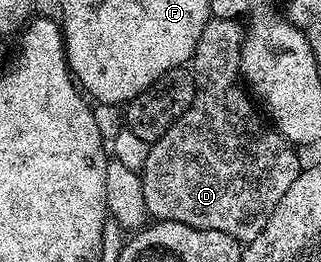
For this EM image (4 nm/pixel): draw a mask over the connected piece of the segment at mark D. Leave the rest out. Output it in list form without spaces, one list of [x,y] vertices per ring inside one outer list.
[[[212,18],[207,21],[205,30],[201,32],[201,38],[197,42],[195,53],[191,59],[191,69],[195,78],[194,100],[189,110],[161,138],[155,140],[148,147],[146,166],[141,173],[143,177],[142,190],[145,192],[145,204],[148,215],[152,219],[156,221],[181,222],[183,225],[193,226],[195,229],[217,230],[219,233],[229,234],[241,244],[246,244],[257,237],[258,234],[261,234],[261,230],[265,228],[265,223],[272,217],[273,210],[277,208],[277,204],[281,202],[281,198],[285,196],[286,191],[289,190],[290,186],[302,172],[301,160],[296,145],[291,143],[290,140],[286,139],[282,133],[274,128],[274,125],[260,112],[254,99],[244,86],[242,68],[240,66],[240,54],[243,49],[244,35],[244,25],[238,19]]]

